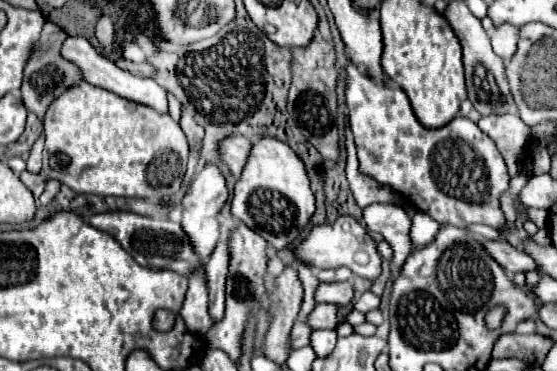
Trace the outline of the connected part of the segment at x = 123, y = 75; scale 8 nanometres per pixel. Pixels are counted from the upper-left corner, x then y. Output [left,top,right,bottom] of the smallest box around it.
[62,38,168,114]

